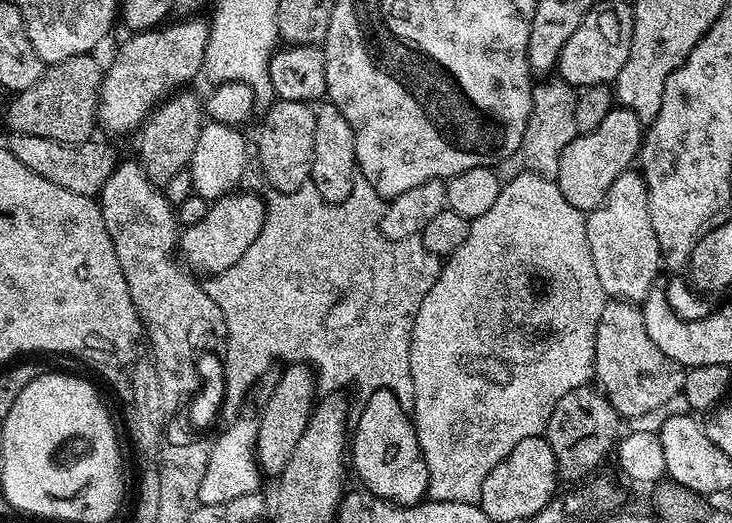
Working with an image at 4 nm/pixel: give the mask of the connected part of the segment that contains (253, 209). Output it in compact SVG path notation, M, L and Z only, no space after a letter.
M234 194L223 195L205 211L201 220L189 224L180 236L180 246L192 264L197 264L207 274L219 274L234 266L250 242L258 234L264 221L265 205L258 199L252 200Z

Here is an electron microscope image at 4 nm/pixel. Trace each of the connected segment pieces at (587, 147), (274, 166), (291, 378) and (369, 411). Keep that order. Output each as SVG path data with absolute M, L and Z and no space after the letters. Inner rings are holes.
M623 106L613 107L594 130L581 132L562 150L554 183L562 198L580 212L592 213L602 205L607 192L620 175L629 171L628 164L637 159L642 143L642 125L632 111Z
M276 100L273 105L265 114L260 133L256 136L256 160L273 193L296 192L310 180L316 112L308 104L289 100Z
M296 364L294 368L288 368L280 385L276 388L276 396L272 396L264 404L264 413L258 416L256 426L256 458L259 467L265 473L278 474L286 466L286 462L292 459L294 446L298 446L298 438L302 438L302 430L306 430L306 422L312 415L314 407L314 376L307 367Z
M377 390L367 399L350 440L351 467L352 464L356 467L356 476L364 483L361 485L380 500L395 506L421 503L426 496L428 476L420 458L413 421L391 392Z

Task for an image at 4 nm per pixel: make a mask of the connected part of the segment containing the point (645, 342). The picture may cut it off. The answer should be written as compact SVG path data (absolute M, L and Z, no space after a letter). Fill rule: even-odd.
M623 298L609 299L602 310L602 318L596 327L594 380L597 380L595 383L602 389L603 395L606 397L612 412L617 417L629 416L629 418L635 418L637 416L644 416L648 412L663 409L663 404L675 392L677 395L682 388L681 369L669 356L662 354L662 350L658 350L658 346L654 346L654 342L646 330L643 311L635 303Z

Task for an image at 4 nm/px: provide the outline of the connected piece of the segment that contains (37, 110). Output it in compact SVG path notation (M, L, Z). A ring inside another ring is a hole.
M88 54L71 56L60 64L45 67L37 80L35 77L27 88L15 93L8 108L10 133L52 140L56 144L79 145L88 132L88 123L93 123L96 93L102 79L101 65L96 65L92 58Z

